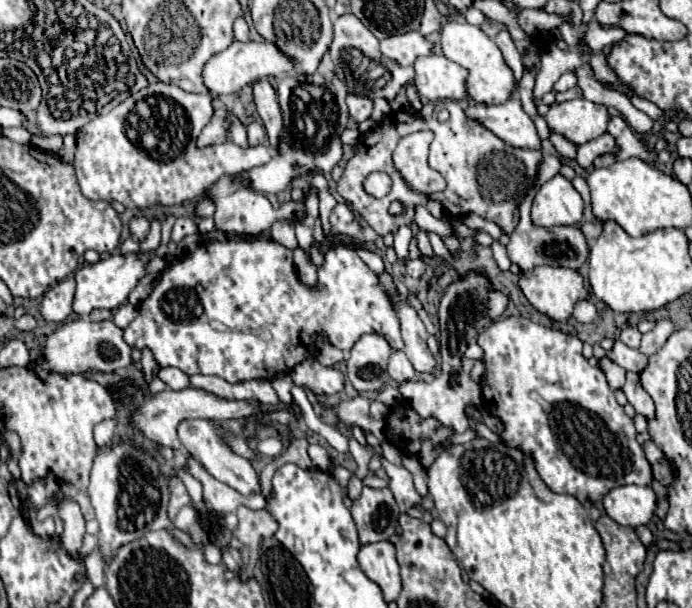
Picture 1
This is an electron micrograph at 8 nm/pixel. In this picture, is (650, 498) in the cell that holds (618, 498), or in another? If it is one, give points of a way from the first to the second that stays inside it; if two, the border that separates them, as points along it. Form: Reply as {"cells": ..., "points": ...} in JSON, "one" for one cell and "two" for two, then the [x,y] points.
{"cells":"one","points":[[643,508]]}

